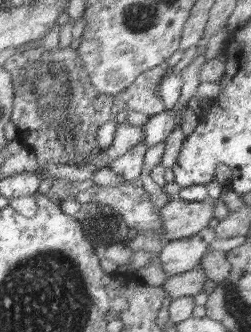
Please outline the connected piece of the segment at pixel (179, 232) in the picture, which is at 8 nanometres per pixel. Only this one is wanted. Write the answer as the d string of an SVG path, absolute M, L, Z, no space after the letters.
M182 199L168 201L160 209L166 242L197 236L214 219L214 203Z

